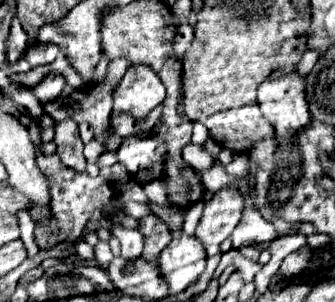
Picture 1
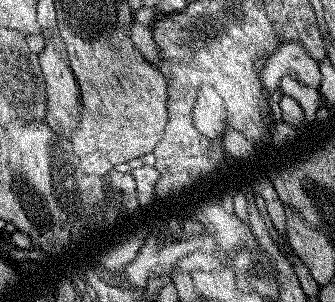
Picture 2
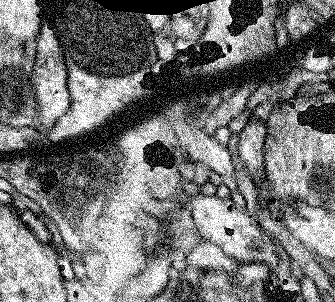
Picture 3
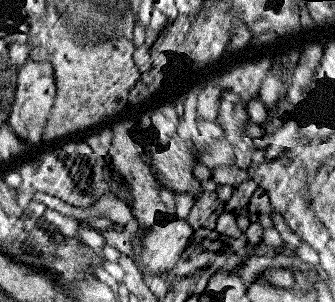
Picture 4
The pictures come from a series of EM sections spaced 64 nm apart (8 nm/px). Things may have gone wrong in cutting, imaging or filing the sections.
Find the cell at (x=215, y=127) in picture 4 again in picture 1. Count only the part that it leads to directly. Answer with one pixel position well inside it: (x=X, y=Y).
(x=92, y=151)

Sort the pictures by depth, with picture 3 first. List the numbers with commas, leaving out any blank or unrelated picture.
3, 2, 4, 1

